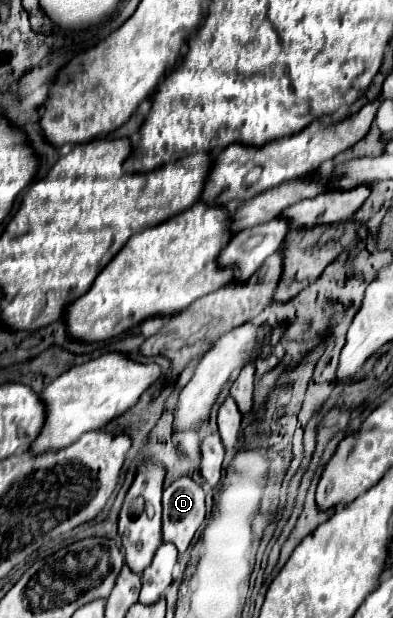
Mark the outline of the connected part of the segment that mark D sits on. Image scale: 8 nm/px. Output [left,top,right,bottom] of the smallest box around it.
[163,477,205,553]

